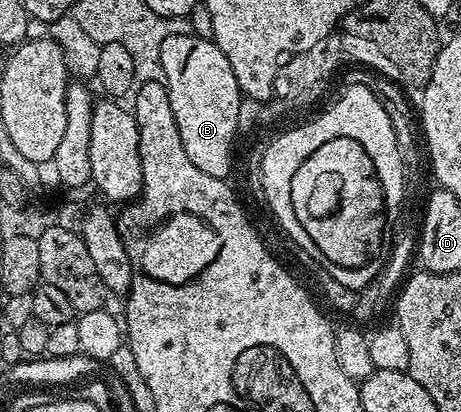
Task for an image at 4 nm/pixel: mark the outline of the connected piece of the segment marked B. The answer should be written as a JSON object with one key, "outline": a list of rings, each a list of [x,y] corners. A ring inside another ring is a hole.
{"outline":[[[187,31],[170,34],[162,42],[160,57],[164,71],[164,83],[168,85],[170,94],[170,110],[174,110],[174,122],[178,122],[178,134],[182,138],[182,147],[190,162],[202,170],[202,174],[210,174],[214,178],[224,180],[231,175],[228,169],[228,143],[237,133],[232,131],[232,125],[238,127],[238,110],[241,102],[240,87],[234,78],[234,70],[230,70],[230,62],[226,62],[226,54],[217,46],[215,40],[204,40]]]}

